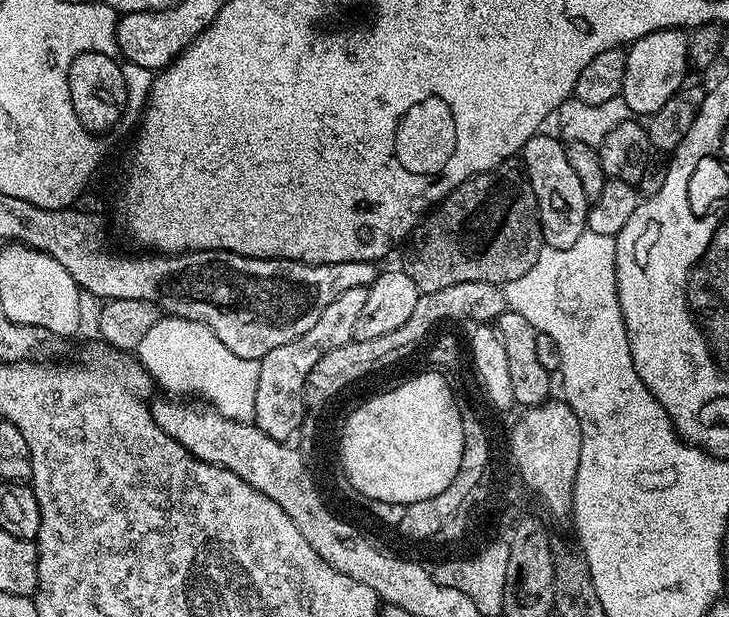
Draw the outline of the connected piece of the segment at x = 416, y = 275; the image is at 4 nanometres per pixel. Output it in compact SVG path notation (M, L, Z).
M505 162L485 172L479 172L479 174L472 176L466 182L462 182L449 196L444 197L439 204L435 205L435 207L421 219L416 229L412 231L410 239L407 241L408 261L402 264L402 268L414 282L414 286L418 286L418 290L421 294L433 292L434 290L446 290L446 286L458 286L458 282L490 282L491 284L503 286L514 282L514 278L522 278L522 274L526 274L530 270L530 266L534 266L540 249L543 247L545 247L544 235L540 229L540 212L536 209L534 190L530 186L528 177L519 163Z

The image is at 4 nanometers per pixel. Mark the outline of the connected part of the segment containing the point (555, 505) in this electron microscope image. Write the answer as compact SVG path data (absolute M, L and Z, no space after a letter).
M549 398L543 404L524 408L521 413L509 437L515 444L516 459L528 482L552 505L552 511L564 516L568 513L574 478L578 474L578 458L582 454L582 426L578 414L574 414L563 398Z

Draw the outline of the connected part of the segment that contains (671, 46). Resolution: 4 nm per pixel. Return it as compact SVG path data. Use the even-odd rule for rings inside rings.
M679 28L654 30L627 45L626 51L626 78L622 78L620 96L623 97L629 113L647 118L662 106L666 106L670 97L684 87L684 75L690 72L688 38Z

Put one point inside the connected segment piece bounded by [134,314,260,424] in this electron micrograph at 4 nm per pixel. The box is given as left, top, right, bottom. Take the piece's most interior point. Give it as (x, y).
(185, 357)

